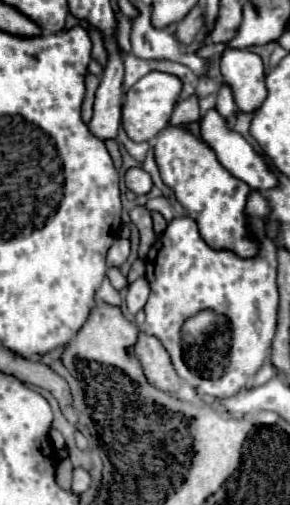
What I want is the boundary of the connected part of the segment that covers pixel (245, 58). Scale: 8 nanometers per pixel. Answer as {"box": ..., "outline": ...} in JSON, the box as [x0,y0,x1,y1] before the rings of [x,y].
{"box":[220,49,266,113],"outline":[[[224,49],[220,59],[224,81],[232,87],[234,101],[244,113],[256,111],[266,99],[264,63],[260,55],[242,49]]]}

